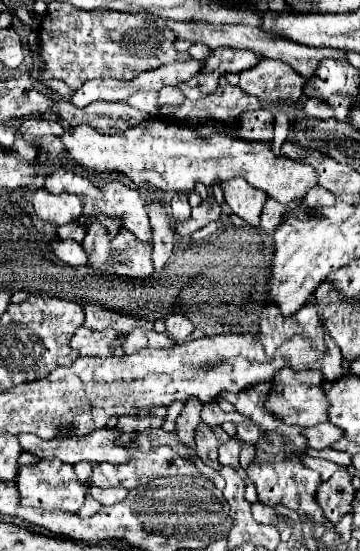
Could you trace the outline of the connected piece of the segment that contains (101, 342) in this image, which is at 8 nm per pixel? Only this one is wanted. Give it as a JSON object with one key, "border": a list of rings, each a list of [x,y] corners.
{"border":[[[78,327],[70,345],[76,349],[82,357],[108,357],[110,355],[110,345],[118,337],[118,331],[114,329],[104,329],[104,331],[92,331],[86,327]]]}

